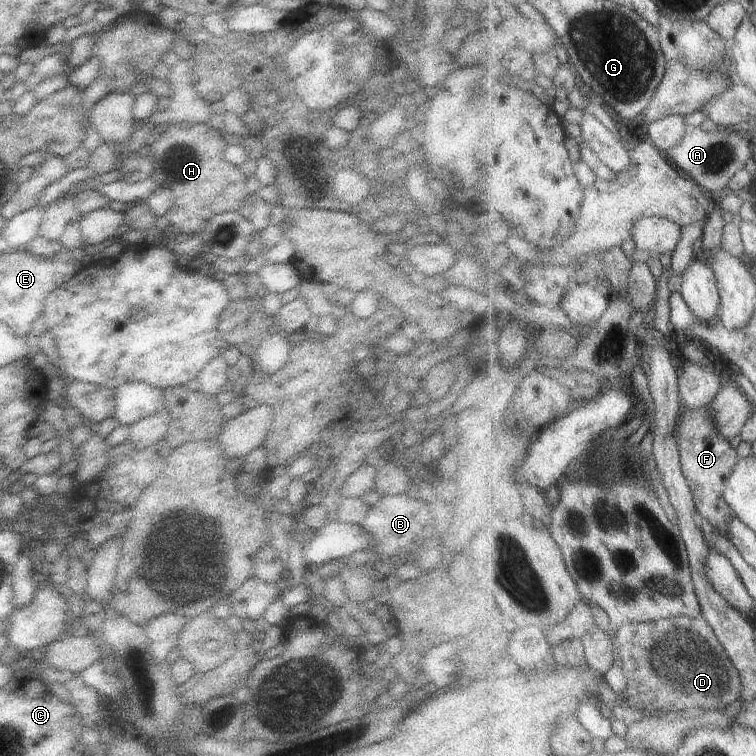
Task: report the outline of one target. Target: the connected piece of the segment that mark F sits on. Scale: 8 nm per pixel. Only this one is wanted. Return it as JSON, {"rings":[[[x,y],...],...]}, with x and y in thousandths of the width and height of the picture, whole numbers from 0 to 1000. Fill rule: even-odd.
{"rings":[[[939,534],[921,541],[905,540],[897,563],[896,587],[899,593],[902,623],[914,644],[921,675],[930,687],[939,688],[944,697],[964,710],[963,693],[972,685],[972,680],[958,660],[958,651],[972,615],[979,610],[976,594],[970,593],[964,581],[951,574]]]}

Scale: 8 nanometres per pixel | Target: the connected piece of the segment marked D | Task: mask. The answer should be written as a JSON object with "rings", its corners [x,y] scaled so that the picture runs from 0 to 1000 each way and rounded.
{"rings":[[[927,812],[919,817],[910,815],[882,816],[868,821],[837,821],[824,824],[812,837],[821,886],[829,897],[829,907],[819,922],[836,938],[854,939],[858,944],[877,944],[881,940],[907,939],[915,944],[934,938],[952,938],[972,926],[979,926],[981,894],[972,874],[962,865],[960,857],[946,839],[946,832]]]}

